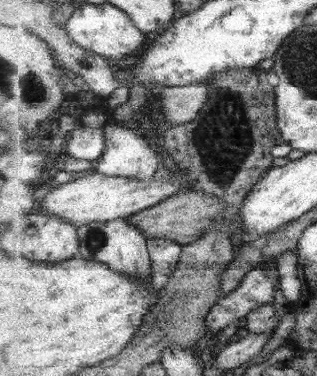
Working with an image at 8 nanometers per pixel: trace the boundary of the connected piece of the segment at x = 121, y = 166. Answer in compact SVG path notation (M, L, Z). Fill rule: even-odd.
M109 119L103 126L107 146L94 171L114 177L152 179L160 167L160 155L136 129L115 123L115 119Z

